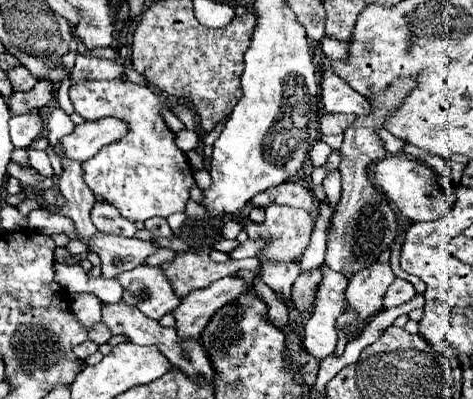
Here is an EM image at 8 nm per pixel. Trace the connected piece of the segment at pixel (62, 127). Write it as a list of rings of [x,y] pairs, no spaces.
[[[59,104],[51,106],[45,122],[47,122],[47,140],[49,140],[49,146],[53,146],[53,148],[59,148],[61,138],[65,134],[71,134],[71,130],[75,128],[73,120]]]

